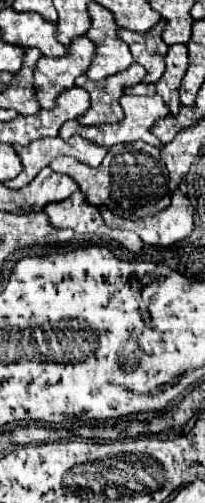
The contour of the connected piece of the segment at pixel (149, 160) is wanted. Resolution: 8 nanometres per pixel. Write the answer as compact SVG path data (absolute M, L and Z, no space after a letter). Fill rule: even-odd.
M143 142L119 144L109 148L99 168L87 168L83 164L79 166L77 164L79 162L75 162L73 158L59 158L51 164L51 168L55 172L71 174L81 186L85 200L93 206L107 206L115 216L127 220L141 220L169 206L169 198L171 198L169 176L167 176L167 168L163 166L159 148L153 148L149 144L143 146Z

